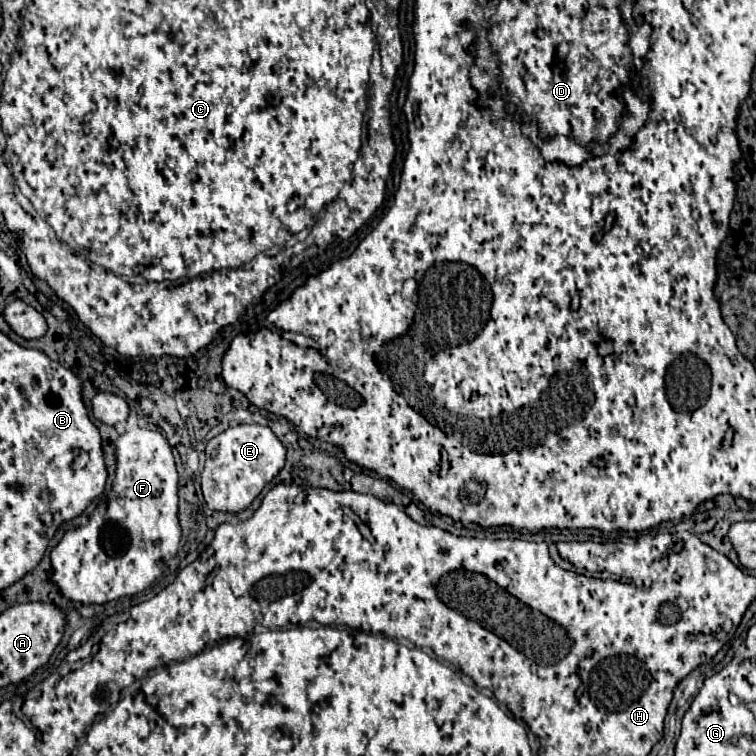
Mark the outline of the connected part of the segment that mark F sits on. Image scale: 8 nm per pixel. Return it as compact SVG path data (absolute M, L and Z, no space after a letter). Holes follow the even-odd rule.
M134 429L118 435L114 447L116 471L110 491L114 499L108 499L106 513L94 511L86 525L66 531L50 551L48 581L58 585L66 599L80 603L108 603L144 591L180 549L179 476L166 437L158 431ZM140 537L144 549L138 549Z

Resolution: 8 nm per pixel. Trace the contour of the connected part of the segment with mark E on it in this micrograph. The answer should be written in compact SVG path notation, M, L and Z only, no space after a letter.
M236 425L206 443L206 465L202 471L201 489L204 501L214 511L242 511L262 489L278 475L286 461L284 445L262 425Z

